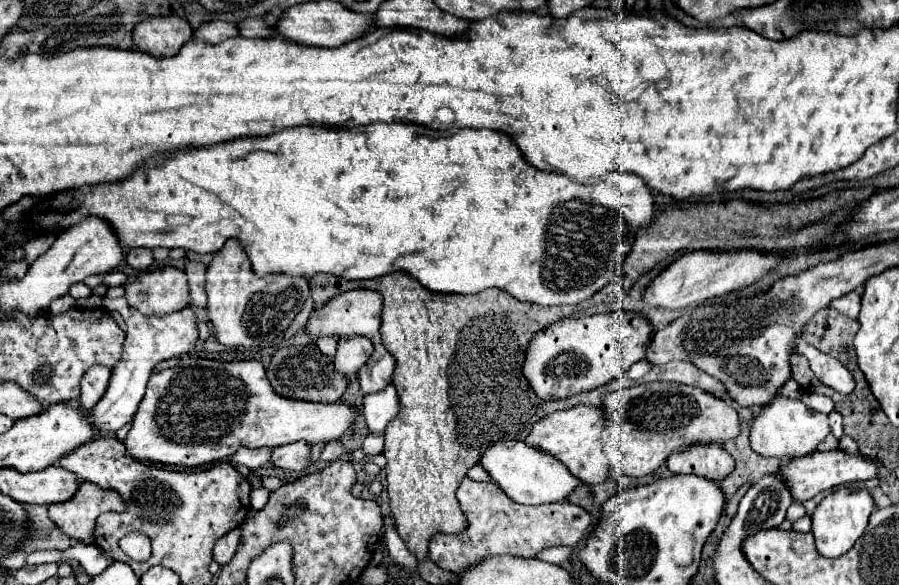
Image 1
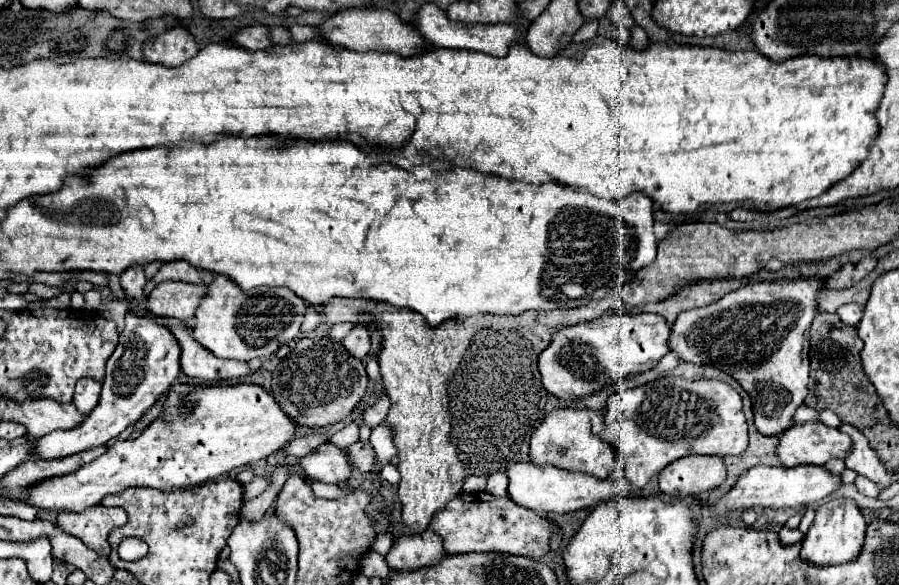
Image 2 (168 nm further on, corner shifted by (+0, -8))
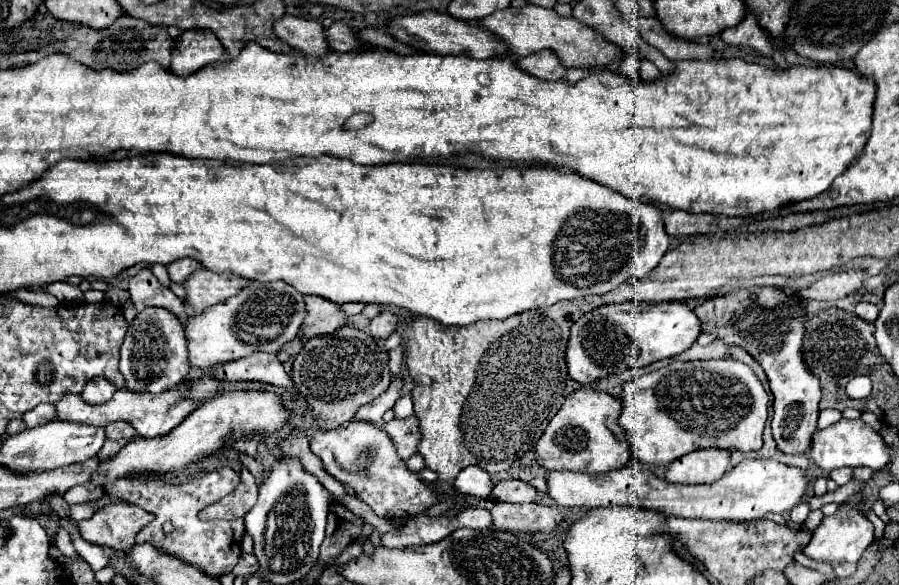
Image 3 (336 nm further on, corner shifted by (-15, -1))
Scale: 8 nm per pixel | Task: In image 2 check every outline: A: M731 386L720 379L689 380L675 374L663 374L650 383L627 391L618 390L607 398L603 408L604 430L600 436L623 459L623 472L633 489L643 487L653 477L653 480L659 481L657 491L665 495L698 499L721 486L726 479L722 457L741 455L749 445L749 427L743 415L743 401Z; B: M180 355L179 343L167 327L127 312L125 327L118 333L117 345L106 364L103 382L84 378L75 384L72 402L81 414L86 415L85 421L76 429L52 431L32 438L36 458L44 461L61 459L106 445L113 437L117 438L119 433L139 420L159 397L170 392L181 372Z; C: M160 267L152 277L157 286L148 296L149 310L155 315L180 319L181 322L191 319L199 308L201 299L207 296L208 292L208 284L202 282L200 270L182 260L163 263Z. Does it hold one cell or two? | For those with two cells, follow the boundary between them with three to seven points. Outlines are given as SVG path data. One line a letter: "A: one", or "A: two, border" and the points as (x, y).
A: two, border (721, 457), (718, 455), (688, 454), (667, 464), (657, 474), (656, 479)
B: two, border (102, 383), (97, 403), (88, 415)
C: two, border (201, 282), (163, 280), (157, 284)

